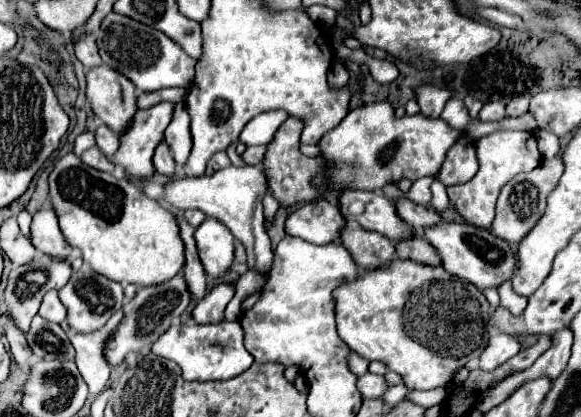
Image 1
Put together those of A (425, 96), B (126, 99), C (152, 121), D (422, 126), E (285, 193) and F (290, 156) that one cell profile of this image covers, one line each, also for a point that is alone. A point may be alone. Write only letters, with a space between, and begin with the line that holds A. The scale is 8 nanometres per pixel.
A
B
C
D
E F

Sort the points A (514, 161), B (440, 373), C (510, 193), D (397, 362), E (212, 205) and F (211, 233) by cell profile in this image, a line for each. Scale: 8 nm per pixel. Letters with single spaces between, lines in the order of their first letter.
A
B D
C
E
F

